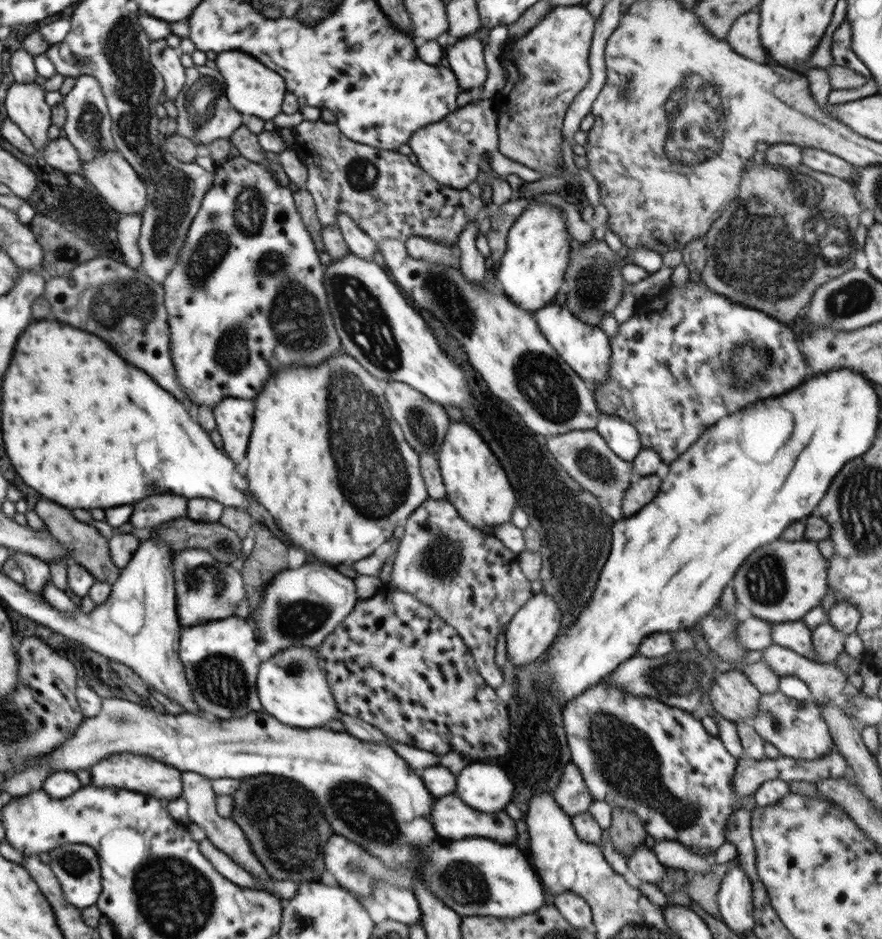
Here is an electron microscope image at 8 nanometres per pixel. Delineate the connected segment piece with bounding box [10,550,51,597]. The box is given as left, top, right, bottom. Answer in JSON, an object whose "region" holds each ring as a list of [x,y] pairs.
{"region":[[[16,550],[12,551],[10,557],[14,557],[18,566],[24,571],[25,583],[23,585],[32,594],[45,597],[44,587],[48,584],[48,580],[51,579],[49,564],[41,558]]]}

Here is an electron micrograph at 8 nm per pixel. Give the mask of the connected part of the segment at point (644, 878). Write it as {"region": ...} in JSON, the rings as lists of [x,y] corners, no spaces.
{"region":[[[646,844],[640,845],[632,856],[628,857],[627,865],[640,882],[650,882],[656,885],[667,876],[666,866],[657,860],[654,850],[649,850]]]}

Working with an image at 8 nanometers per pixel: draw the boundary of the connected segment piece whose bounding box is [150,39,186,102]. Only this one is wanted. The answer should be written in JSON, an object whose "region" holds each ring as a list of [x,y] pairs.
{"region":[[[166,39],[154,40],[150,45],[150,58],[153,65],[160,71],[165,82],[167,100],[176,102],[180,94],[180,89],[186,82],[185,68],[180,63],[178,50],[168,46]]]}

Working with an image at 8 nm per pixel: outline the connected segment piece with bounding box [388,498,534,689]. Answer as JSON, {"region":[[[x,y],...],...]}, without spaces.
{"region":[[[446,498],[424,501],[406,520],[404,536],[393,560],[391,588],[407,592],[427,604],[437,615],[456,630],[470,649],[480,676],[488,686],[499,687],[504,682],[503,672],[496,665],[496,641],[502,627],[534,596],[531,582],[521,571],[519,553],[503,546],[502,541],[466,522]]]}

